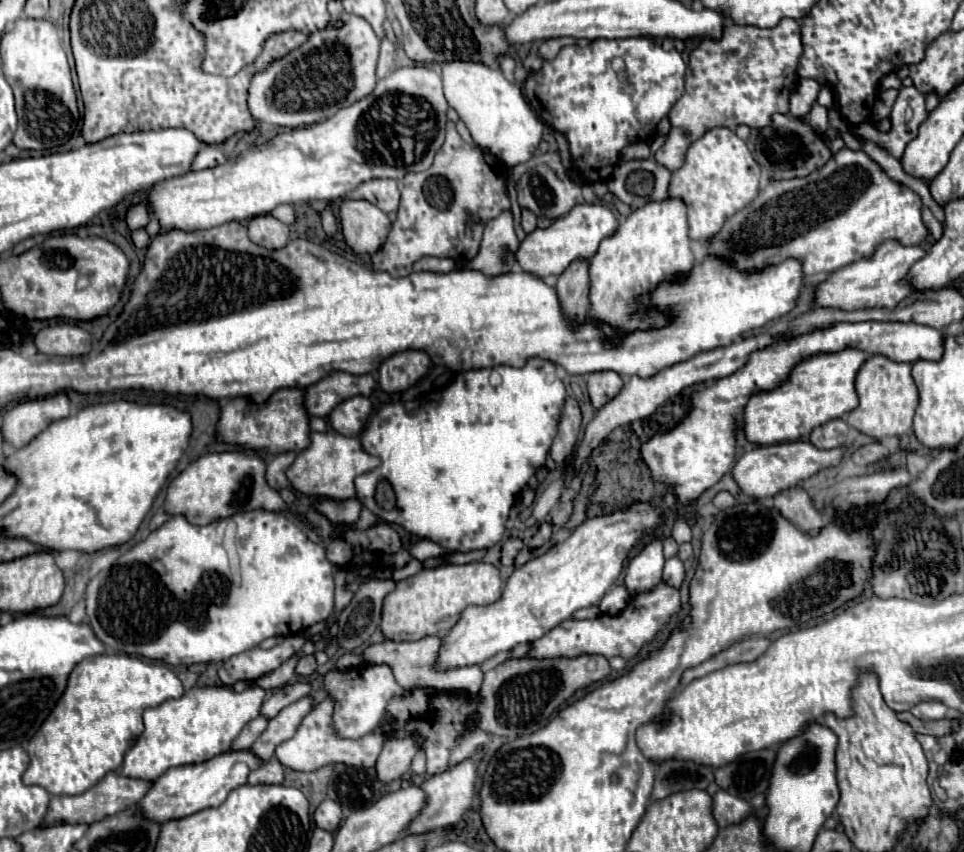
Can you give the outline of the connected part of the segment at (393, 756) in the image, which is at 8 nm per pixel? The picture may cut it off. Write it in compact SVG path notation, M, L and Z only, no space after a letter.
M407 735L401 739L395 737L387 739L377 759L377 777L383 783L401 779L409 771L411 759L417 751L419 751L419 741L415 735Z

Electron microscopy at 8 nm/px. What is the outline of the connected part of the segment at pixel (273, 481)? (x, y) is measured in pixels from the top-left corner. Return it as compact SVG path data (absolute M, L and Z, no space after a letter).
M281 453L275 455L269 463L267 463L267 471L265 471L265 479L269 483L271 489L285 489L289 485L287 477L285 477L285 469L293 463L295 453Z

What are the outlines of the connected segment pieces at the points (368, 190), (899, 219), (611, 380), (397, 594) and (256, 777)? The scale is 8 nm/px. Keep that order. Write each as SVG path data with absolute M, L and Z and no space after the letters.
M371 179L361 183L357 189L341 197L339 201L349 201L349 199L365 199L379 207L383 213L397 211L399 205L399 189L395 179Z
M841 149L809 177L767 183L747 207L729 217L721 231L707 241L707 255L729 263L741 273L751 273L751 269L763 271L793 257L803 263L803 277L809 277L823 271L831 273L861 257L869 257L881 241L895 239L901 245L919 245L925 237L927 229L921 221L919 195L889 179L865 151Z
M613 371L591 373L587 379L587 391L589 391L593 409L601 409L607 401L611 401L619 393L621 385L623 385L621 377Z
M489 563L441 565L423 569L421 573L399 581L385 597L381 611L381 631L391 641L419 641L423 637L443 637L455 623L459 613L469 605L489 605L501 597L499 569Z
M271 757L269 761L265 761L259 769L249 773L247 783L249 785L259 785L259 783L281 783L283 781L283 765Z

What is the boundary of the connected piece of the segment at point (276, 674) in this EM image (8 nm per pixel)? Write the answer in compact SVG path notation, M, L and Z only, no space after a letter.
M291 657L287 659L281 667L277 667L275 671L271 671L269 675L263 675L259 677L255 683L263 689L279 689L283 685L287 685L289 681L295 679L295 665L297 665L297 659L299 657Z

